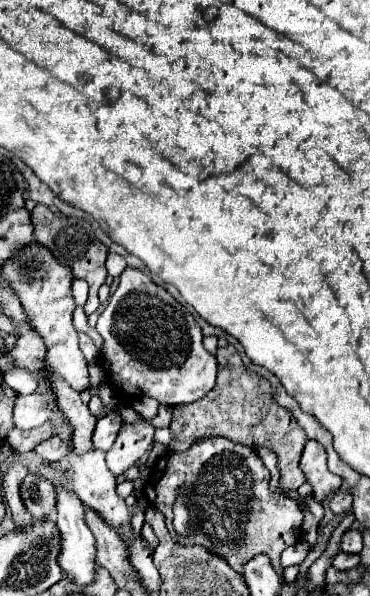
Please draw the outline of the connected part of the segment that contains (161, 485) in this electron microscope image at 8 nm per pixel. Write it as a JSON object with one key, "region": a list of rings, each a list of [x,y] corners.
{"region":[[[202,440],[192,444],[186,452],[180,454],[168,454],[158,462],[158,468],[154,472],[154,480],[150,478],[148,486],[144,488],[146,498],[150,500],[150,504],[154,508],[158,508],[166,520],[172,518],[172,502],[178,496],[178,488],[186,486],[188,492],[194,492],[194,496],[190,496],[190,510],[192,510],[192,524],[190,524],[190,532],[186,538],[180,538],[176,534],[172,534],[172,538],[180,544],[180,540],[186,540],[184,546],[204,546],[210,552],[216,552],[218,556],[226,558],[228,564],[243,577],[243,565],[256,554],[268,554],[270,562],[280,568],[280,554],[284,548],[296,544],[302,536],[302,508],[298,504],[296,498],[286,498],[282,494],[272,494],[268,490],[268,480],[270,480],[270,472],[268,468],[262,464],[260,458],[250,458],[250,456],[240,456],[240,448],[236,452],[236,458],[210,458],[210,440]]]}

